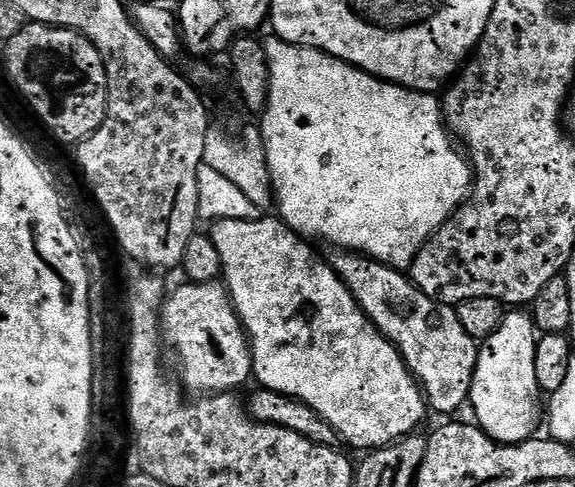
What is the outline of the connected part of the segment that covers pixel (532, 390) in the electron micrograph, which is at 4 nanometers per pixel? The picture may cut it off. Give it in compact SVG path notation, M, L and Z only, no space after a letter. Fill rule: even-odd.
M507 311L504 312L503 321L495 330L482 338L477 355L477 365L473 371L473 383L469 398L469 409L475 412L474 420L480 429L487 433L494 441L501 445L520 445L523 441L530 441L541 429L541 390L537 383L537 367L533 367L535 358L535 342L537 330L530 312Z

